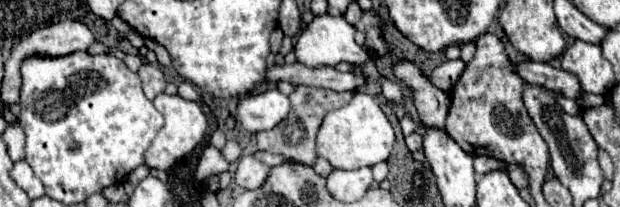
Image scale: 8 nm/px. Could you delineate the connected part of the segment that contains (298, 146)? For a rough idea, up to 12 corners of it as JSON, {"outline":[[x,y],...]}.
{"outline":[[300,85],[292,117],[256,133],[258,149],[312,165],[324,115],[352,93]]}

